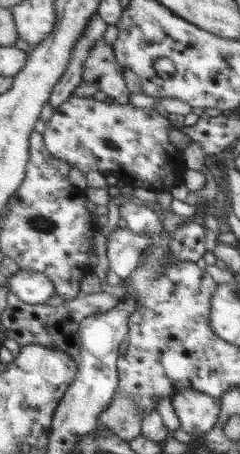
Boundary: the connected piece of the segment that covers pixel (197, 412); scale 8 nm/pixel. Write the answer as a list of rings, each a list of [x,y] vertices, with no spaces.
[[[183,390],[171,398],[171,406],[181,424],[181,430],[193,438],[207,436],[221,414],[221,398],[209,398],[197,390]]]

